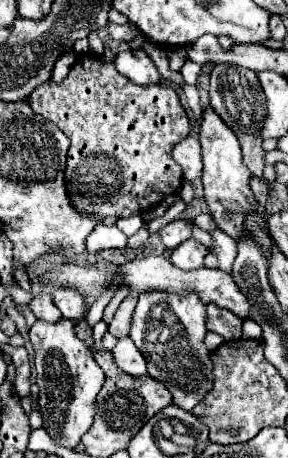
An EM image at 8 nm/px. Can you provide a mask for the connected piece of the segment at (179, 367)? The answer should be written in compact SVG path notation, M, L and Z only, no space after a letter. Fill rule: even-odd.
M142 293L138 299L138 305L132 315L132 329L130 329L130 339L134 345L140 349L140 353L146 359L148 375L162 381L166 389L174 397L174 405L180 409L190 411L202 397L212 389L212 361L208 355L208 349L204 345L204 335L206 335L206 305L200 301L196 293Z

